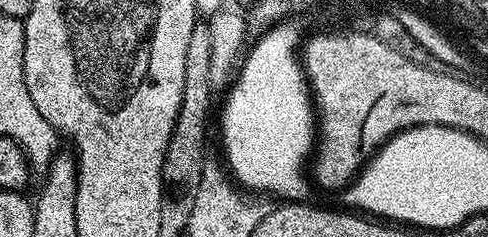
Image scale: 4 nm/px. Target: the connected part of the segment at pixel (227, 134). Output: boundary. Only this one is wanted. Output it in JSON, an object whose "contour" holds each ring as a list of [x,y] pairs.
{"contour":[[[271,27],[257,43],[252,44],[253,52],[249,60],[240,68],[236,76],[237,84],[225,103],[225,112],[221,115],[221,135],[225,138],[225,155],[229,158],[228,170],[232,178],[242,188],[253,193],[265,193],[270,191],[273,195],[282,195],[285,201],[293,201],[298,198],[297,191],[305,187],[305,175],[307,179],[307,156],[310,154],[305,149],[305,119],[315,119],[315,111],[311,106],[310,92],[301,95],[297,87],[289,91],[289,47],[293,49],[293,43],[289,43],[289,27]]]}

